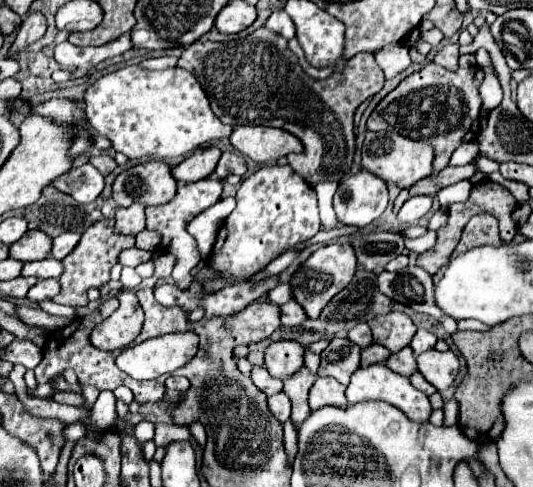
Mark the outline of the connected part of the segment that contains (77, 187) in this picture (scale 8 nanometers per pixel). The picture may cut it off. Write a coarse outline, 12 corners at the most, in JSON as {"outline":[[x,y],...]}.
{"outline":[[90,163],[54,181],[78,203],[92,203],[104,177]]}

